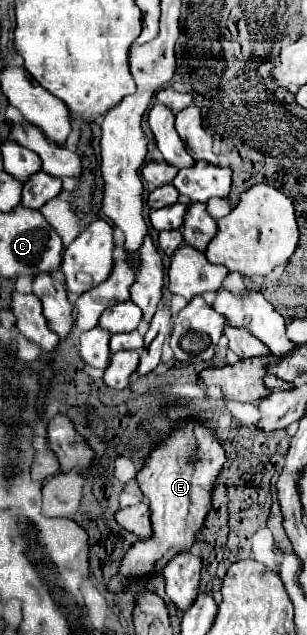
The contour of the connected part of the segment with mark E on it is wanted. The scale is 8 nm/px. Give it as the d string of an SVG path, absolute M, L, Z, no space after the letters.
M187 420L171 432L171 438L161 442L147 458L145 466L137 472L137 482L145 498L149 500L153 536L145 542L135 542L121 560L117 576L107 582L109 592L121 592L127 580L147 578L165 568L165 564L181 554L189 552L195 534L201 530L205 516L211 510L211 490L225 464L225 452L213 430L199 426L195 420Z

